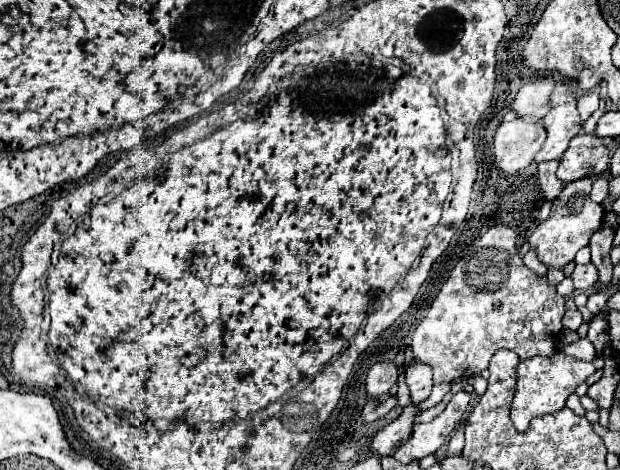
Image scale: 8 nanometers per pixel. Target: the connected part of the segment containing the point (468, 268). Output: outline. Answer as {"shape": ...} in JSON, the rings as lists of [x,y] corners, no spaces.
{"shape":[[[463,224],[453,236],[449,248],[433,264],[431,272],[449,270],[449,276],[411,338],[415,360],[431,366],[433,370],[433,384],[455,382],[479,374],[487,368],[493,352],[501,348],[517,352],[519,360],[533,356],[553,356],[557,352],[555,342],[563,330],[561,318],[565,314],[565,298],[557,296],[555,286],[547,282],[547,276],[537,276],[523,264],[521,256],[517,254],[517,232],[509,230],[509,226],[493,226],[485,232],[479,232],[479,238],[469,242],[463,240],[461,228]]]}

